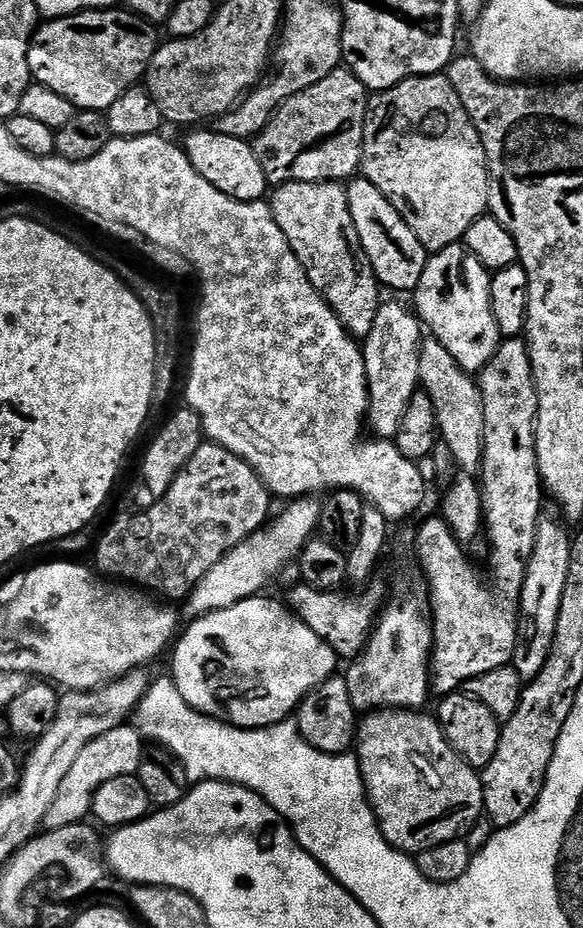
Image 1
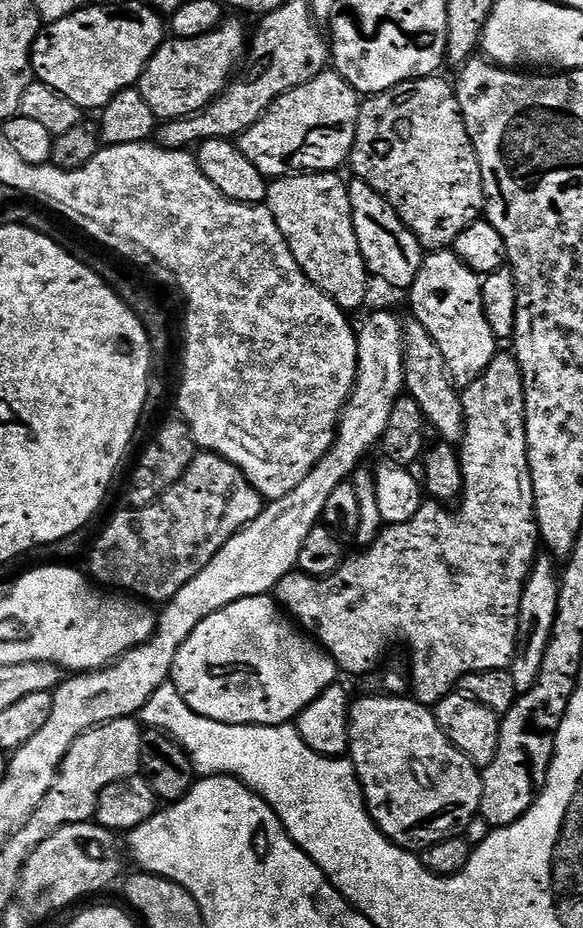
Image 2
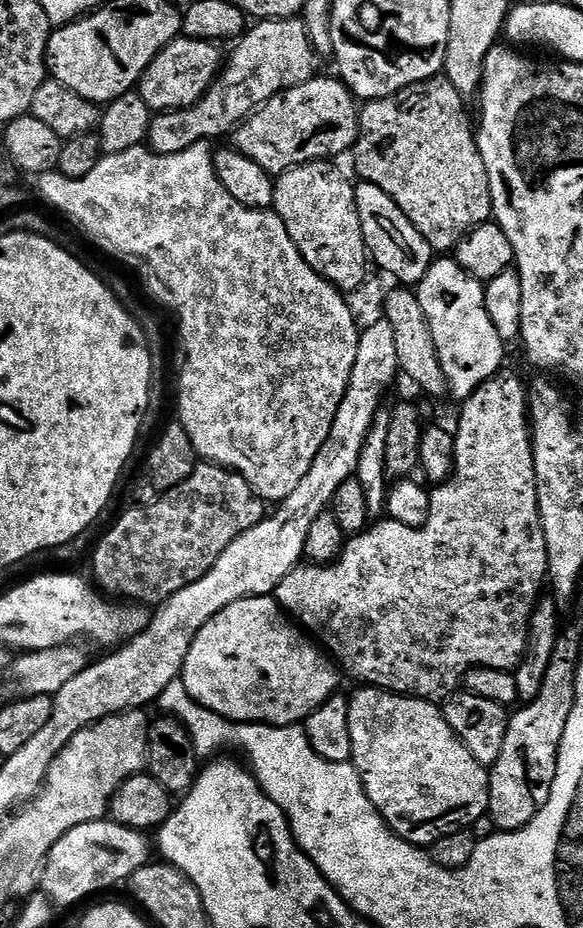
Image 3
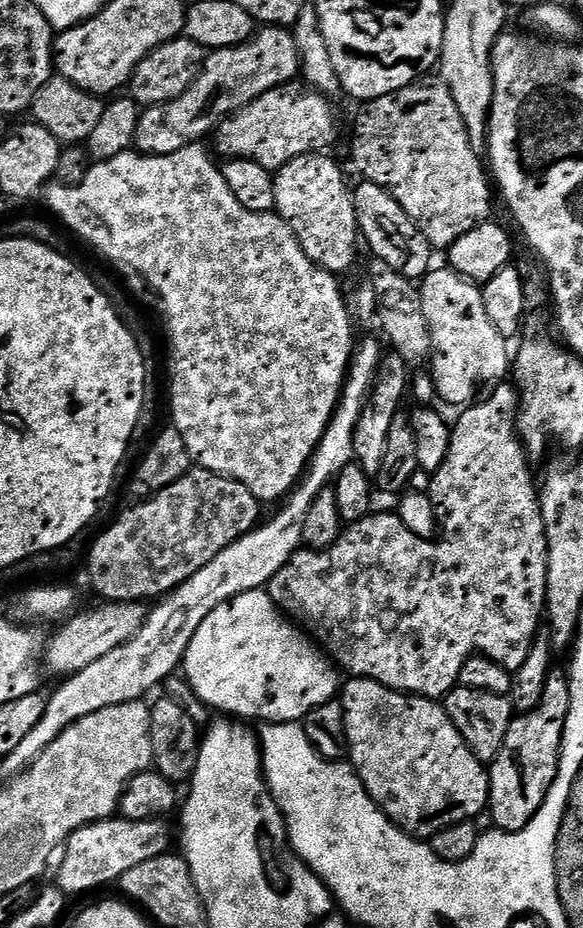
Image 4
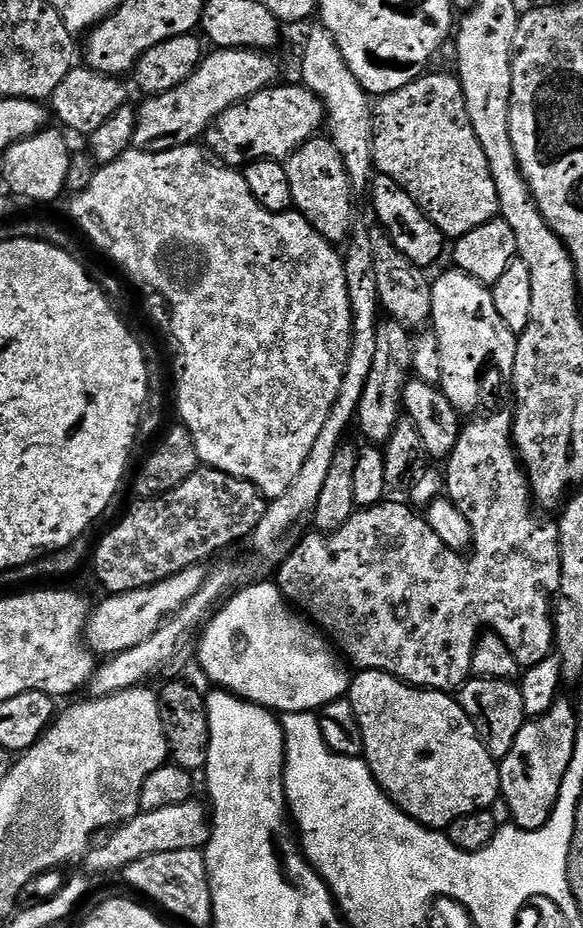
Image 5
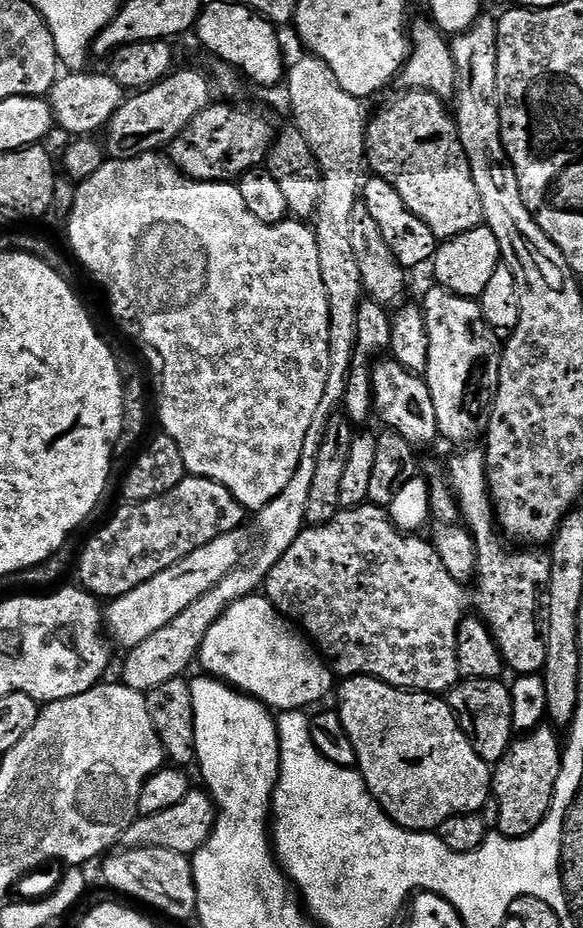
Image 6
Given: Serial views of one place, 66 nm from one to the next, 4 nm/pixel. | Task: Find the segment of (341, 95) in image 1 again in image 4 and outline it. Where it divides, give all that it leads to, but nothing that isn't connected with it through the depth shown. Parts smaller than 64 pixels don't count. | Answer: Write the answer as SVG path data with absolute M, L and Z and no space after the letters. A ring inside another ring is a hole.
M293 82L270 90L262 94L262 98L226 117L214 133L215 155L224 156L225 161L253 160L266 169L275 170L299 156L328 150L336 140L336 112L331 104L333 101L311 86L299 88L298 85L299 83Z

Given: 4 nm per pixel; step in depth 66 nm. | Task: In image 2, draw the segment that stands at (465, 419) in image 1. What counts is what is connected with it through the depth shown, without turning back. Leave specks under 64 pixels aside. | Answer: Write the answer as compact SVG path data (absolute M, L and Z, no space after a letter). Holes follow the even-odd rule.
M415 318L404 324L404 382L407 395L417 400L429 425L436 427L441 441L460 442L464 439L464 402L457 385L448 375L448 367L438 350L438 342Z

